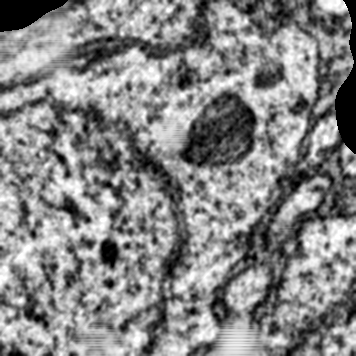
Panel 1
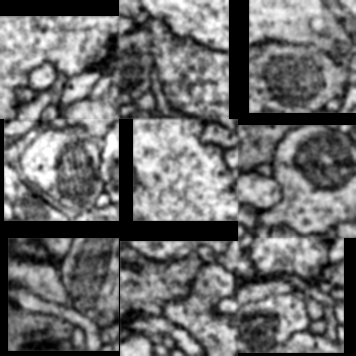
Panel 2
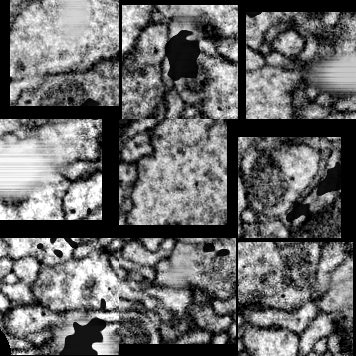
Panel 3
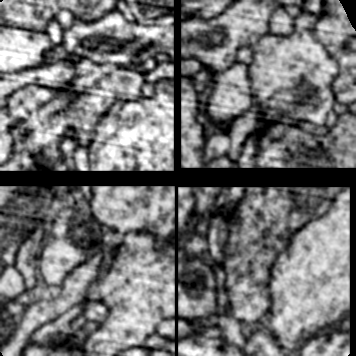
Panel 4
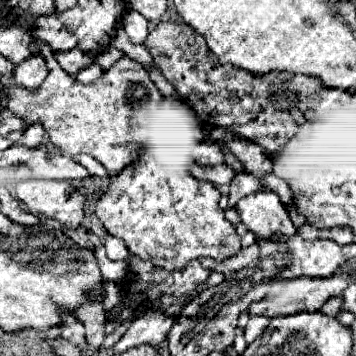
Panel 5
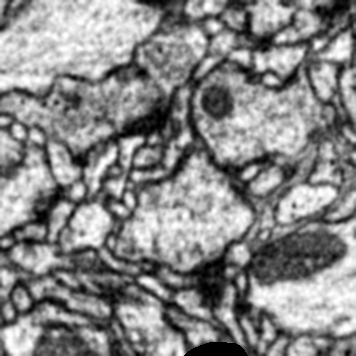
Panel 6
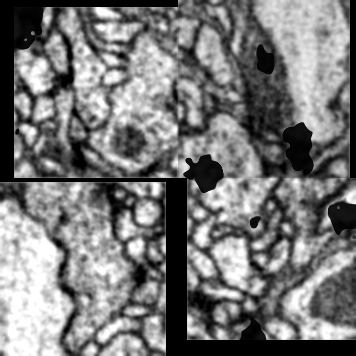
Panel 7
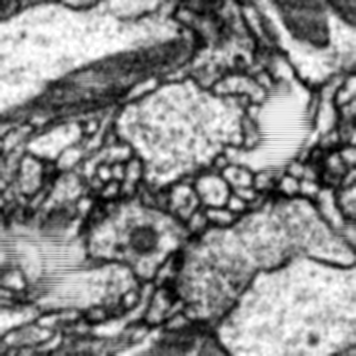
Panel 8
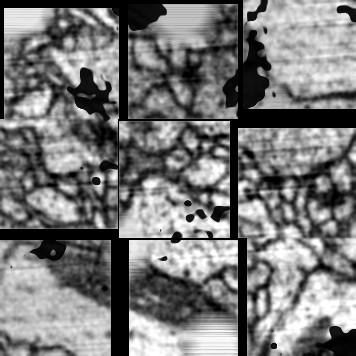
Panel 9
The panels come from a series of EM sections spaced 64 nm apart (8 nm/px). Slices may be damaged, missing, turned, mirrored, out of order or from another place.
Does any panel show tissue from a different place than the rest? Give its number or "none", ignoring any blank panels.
1

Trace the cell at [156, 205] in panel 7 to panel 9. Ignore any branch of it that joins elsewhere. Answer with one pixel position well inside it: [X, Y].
[204, 173]

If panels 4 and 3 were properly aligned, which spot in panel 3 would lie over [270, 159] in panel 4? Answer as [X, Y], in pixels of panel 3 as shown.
[74, 135]

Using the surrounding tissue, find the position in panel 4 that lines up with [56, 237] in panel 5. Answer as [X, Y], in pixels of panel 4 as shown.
[43, 214]

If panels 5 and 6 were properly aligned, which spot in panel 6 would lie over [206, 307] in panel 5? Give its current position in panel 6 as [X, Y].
[149, 307]

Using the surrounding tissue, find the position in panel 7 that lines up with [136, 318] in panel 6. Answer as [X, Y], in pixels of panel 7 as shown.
[321, 220]

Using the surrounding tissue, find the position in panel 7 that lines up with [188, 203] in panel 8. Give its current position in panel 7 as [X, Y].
[140, 189]

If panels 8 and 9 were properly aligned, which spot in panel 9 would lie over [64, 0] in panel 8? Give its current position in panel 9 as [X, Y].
[46, 352]

